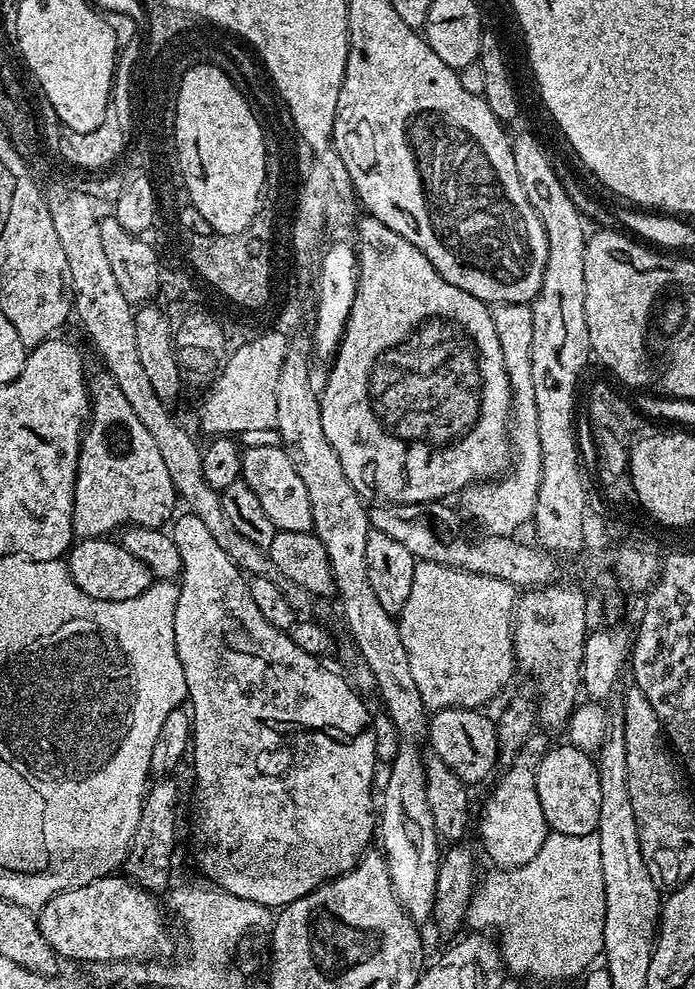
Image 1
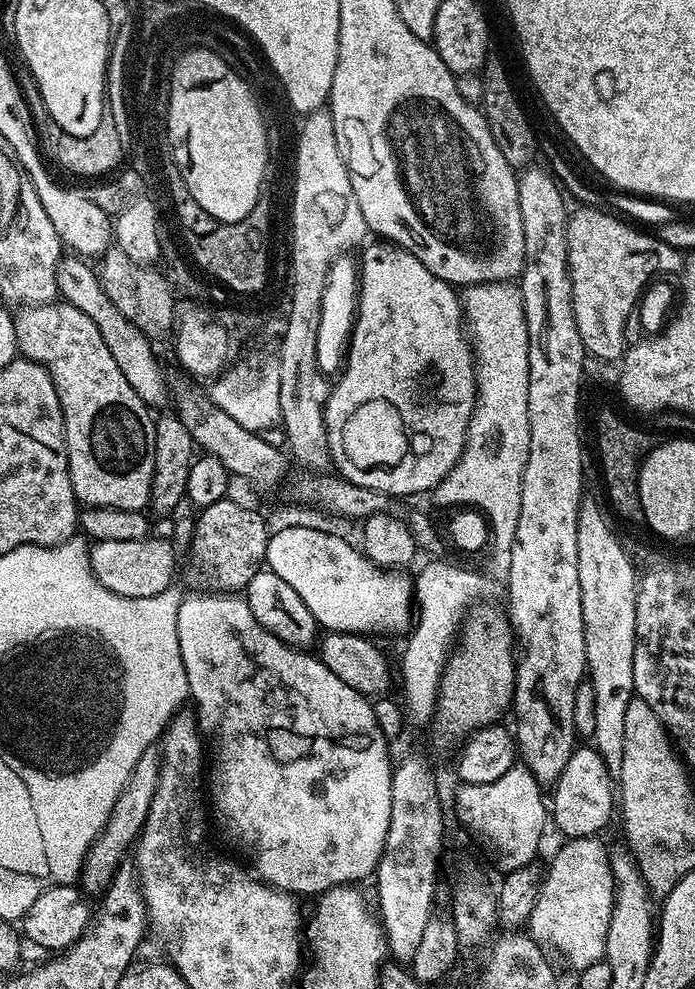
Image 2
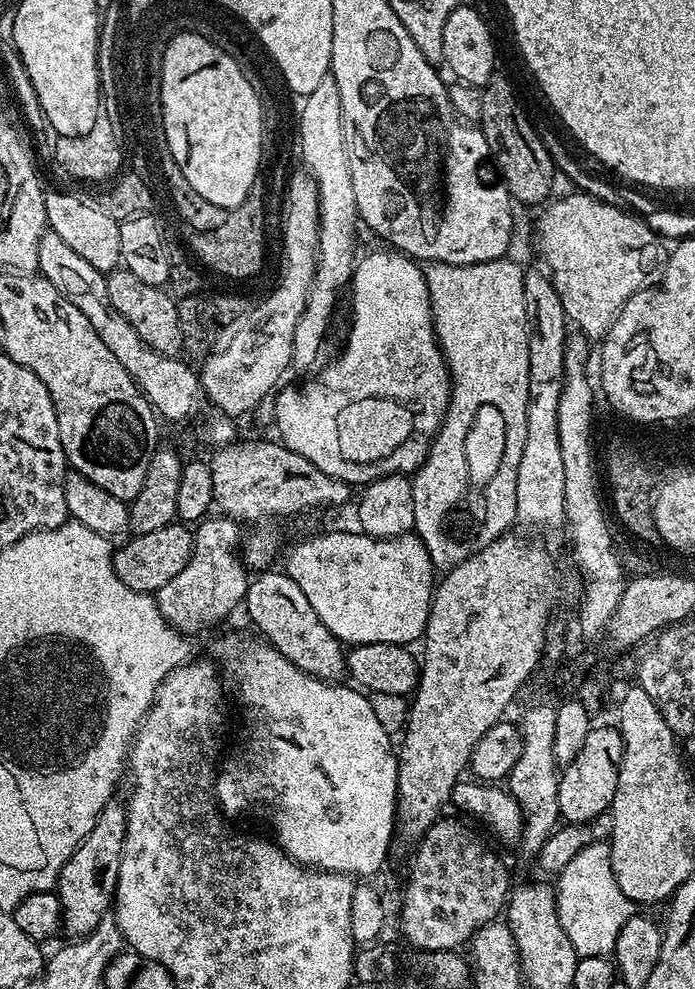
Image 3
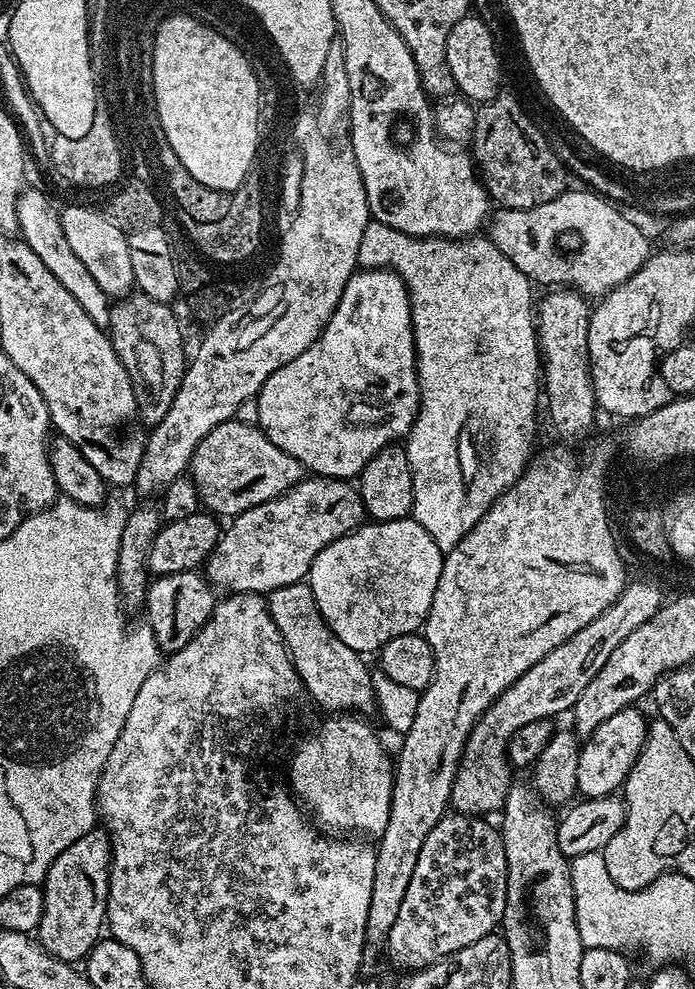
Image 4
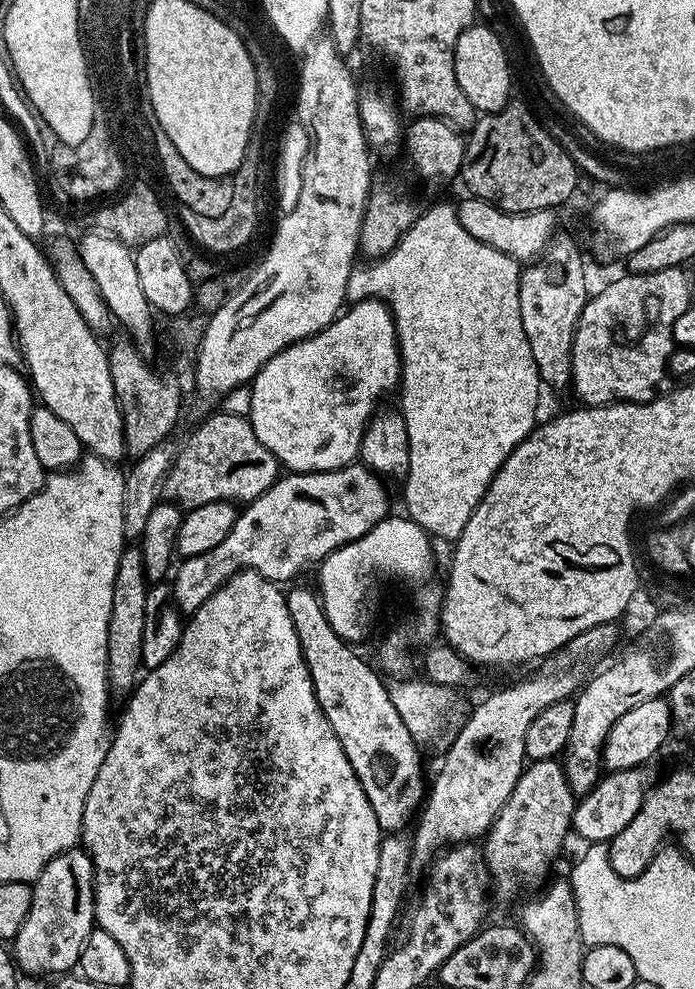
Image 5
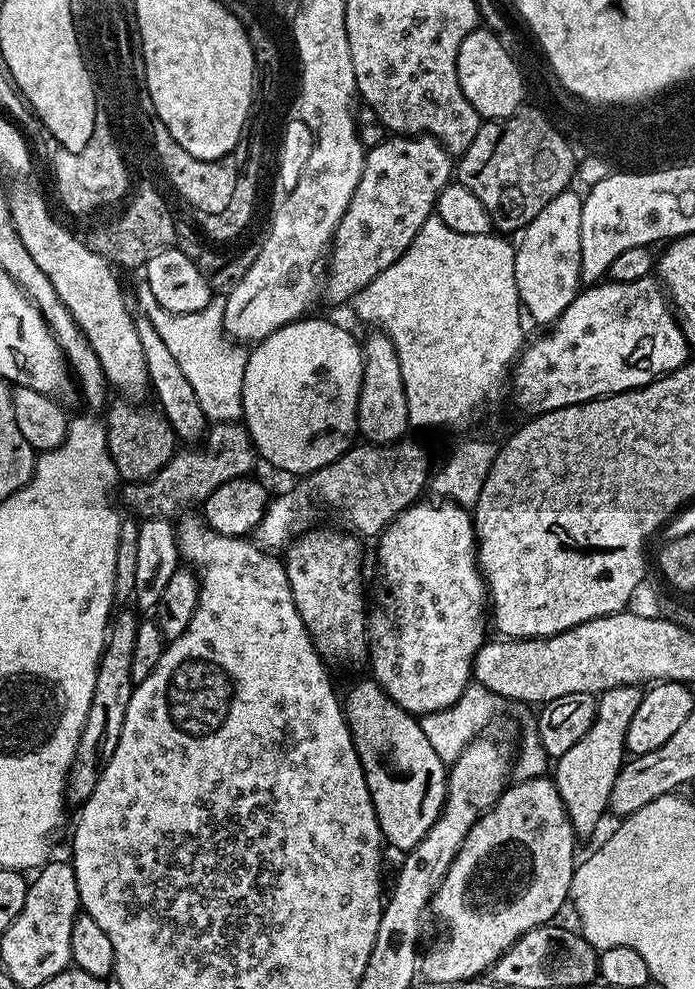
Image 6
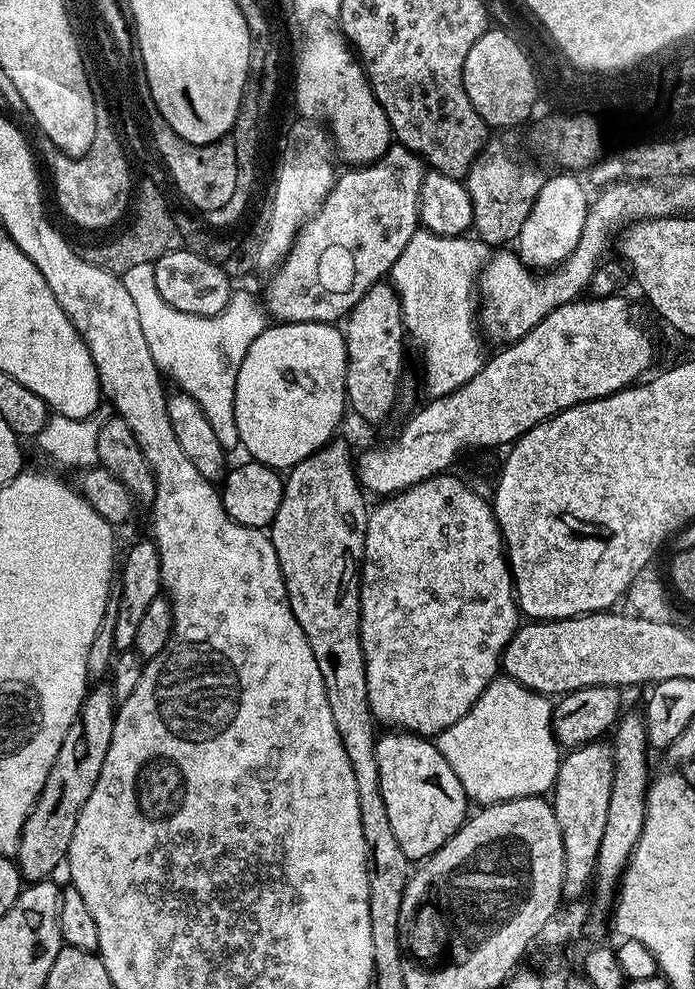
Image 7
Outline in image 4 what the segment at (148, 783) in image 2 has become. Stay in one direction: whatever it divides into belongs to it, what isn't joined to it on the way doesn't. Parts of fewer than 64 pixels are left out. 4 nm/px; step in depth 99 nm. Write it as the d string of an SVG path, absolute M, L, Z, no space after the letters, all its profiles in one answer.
M103 826L91 828L78 838L78 842L66 846L66 850L54 858L42 885L44 910L38 929L40 945L54 954L54 958L83 961L101 939L108 915L108 875L111 869L112 840Z

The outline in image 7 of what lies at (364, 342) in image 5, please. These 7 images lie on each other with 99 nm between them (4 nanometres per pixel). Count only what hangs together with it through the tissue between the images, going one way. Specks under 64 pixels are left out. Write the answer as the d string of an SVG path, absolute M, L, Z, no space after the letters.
M273 323L267 327L258 338L254 339L246 356L239 367L237 385L234 389L234 417L238 422L238 438L246 450L250 450L252 459L259 464L265 464L277 470L287 470L293 468L298 462L302 462L310 454L314 454L329 440L337 435L336 427L340 424L340 419L346 413L346 370L348 369L348 351L344 341L344 333L336 324L282 324Z

